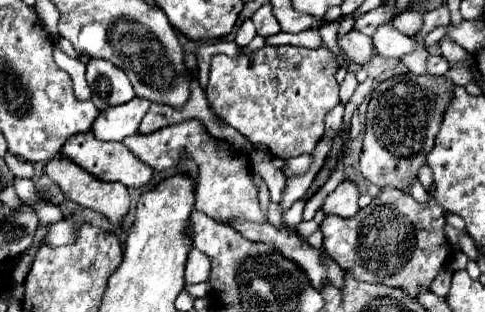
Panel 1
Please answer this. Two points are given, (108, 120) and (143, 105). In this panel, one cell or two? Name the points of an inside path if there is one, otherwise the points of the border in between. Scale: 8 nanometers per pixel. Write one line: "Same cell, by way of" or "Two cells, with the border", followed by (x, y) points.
Same cell, by way of (126, 110)

